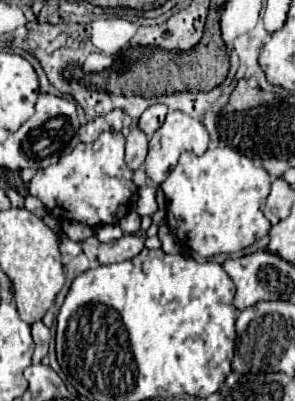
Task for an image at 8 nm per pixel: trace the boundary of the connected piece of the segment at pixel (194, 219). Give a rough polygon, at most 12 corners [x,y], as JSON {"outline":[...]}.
{"outline":[[232,146],[184,152],[160,184],[200,256],[270,230],[270,176]]}

